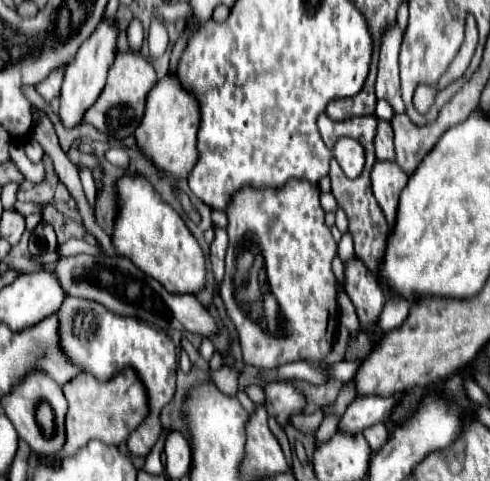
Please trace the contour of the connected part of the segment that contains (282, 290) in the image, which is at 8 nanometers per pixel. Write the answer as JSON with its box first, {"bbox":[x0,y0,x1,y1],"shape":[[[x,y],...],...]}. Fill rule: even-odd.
{"bbox":[221,182,339,368],"shape":[[[289,182],[285,194],[253,194],[253,190],[241,190],[233,210],[227,214],[229,226],[229,250],[225,278],[221,284],[221,298],[229,318],[233,320],[243,350],[245,366],[253,368],[279,368],[297,360],[321,360],[331,352],[335,330],[339,326],[337,306],[337,280],[331,272],[331,262],[337,254],[337,244],[325,226],[325,212],[319,204],[319,190],[305,186],[305,182]],[[249,240],[257,244],[265,258],[265,272],[271,292],[279,302],[279,310],[287,320],[285,336],[271,336],[253,320],[241,312],[235,302],[235,260],[237,244]]]}

